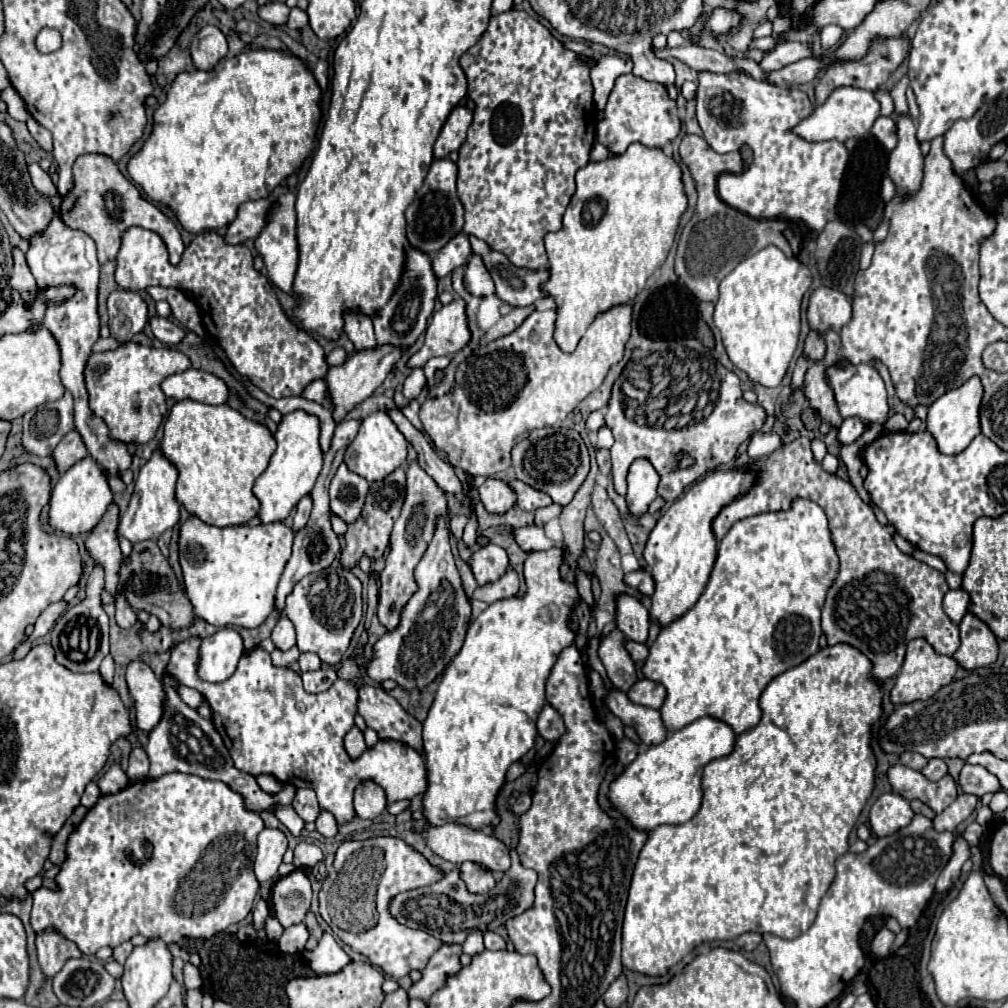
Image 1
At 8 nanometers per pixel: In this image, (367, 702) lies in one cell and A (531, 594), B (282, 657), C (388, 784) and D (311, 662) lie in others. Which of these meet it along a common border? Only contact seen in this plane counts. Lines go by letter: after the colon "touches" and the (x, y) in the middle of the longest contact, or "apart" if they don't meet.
A: touches (422, 738)
B: apart
C: touches (403, 744)
D: apart

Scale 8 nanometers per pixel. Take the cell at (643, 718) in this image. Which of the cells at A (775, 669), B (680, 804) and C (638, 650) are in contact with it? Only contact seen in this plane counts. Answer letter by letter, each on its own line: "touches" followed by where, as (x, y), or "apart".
A: touches (663, 722)
B: touches (657, 743)
C: apart

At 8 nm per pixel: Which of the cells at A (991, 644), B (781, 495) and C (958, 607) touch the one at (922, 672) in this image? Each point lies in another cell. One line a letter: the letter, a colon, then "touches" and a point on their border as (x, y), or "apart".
A: touches (954, 660)
B: touches (928, 643)
C: apart

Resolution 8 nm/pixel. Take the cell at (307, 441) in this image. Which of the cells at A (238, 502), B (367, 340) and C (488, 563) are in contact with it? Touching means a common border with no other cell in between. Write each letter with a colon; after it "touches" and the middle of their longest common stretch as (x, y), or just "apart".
A: touches (260, 474)
B: apart
C: apart

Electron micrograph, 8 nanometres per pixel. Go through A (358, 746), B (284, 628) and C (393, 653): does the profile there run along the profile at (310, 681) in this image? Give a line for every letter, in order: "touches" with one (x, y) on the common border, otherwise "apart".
A: apart
B: apart
C: apart

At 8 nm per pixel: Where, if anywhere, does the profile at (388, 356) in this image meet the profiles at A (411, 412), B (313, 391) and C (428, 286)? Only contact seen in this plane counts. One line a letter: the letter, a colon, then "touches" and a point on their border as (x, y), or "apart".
A: apart
B: touches (326, 394)
C: touches (391, 347)

